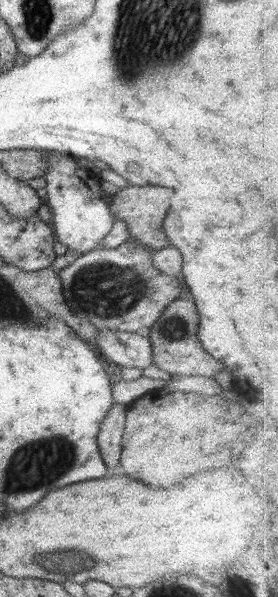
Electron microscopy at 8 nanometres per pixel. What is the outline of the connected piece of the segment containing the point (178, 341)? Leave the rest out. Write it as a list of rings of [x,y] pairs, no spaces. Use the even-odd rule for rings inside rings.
[[[175,299],[162,311],[162,314],[155,320],[149,328],[149,341],[152,347],[152,358],[154,366],[168,372],[172,377],[177,374],[184,376],[216,376],[222,370],[222,364],[218,364],[214,358],[202,348],[199,343],[198,318],[196,305],[192,300]]]

